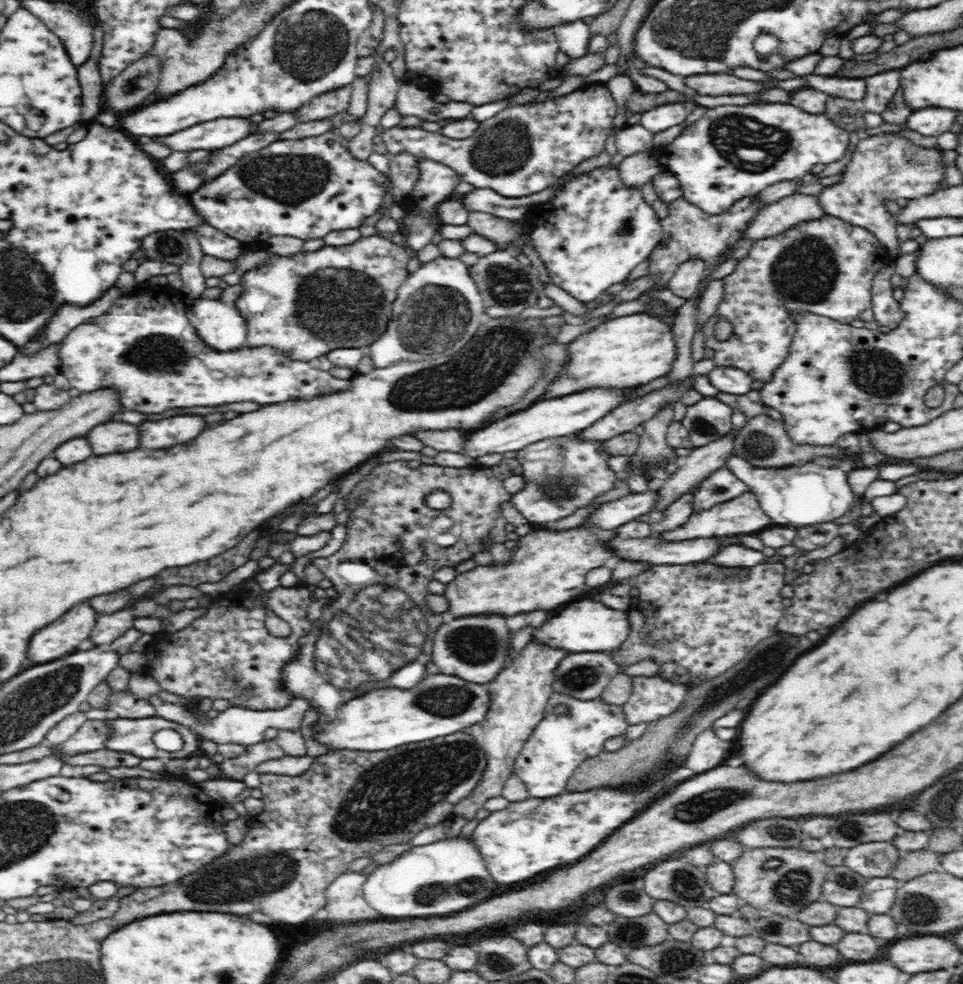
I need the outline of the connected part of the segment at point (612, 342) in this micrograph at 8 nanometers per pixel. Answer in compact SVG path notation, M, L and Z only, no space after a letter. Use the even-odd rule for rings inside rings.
M647 312L620 316L592 326L564 344L566 364L562 364L558 376L548 382L548 390L535 402L596 387L614 391L632 390L665 376L676 359L676 344L671 328L659 317L650 316Z

